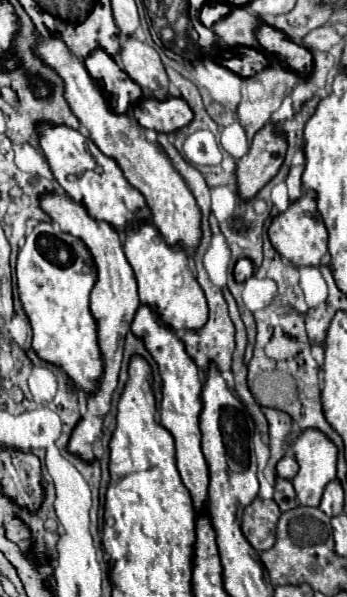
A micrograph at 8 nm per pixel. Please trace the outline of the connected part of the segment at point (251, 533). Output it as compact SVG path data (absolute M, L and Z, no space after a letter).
M255 499L243 511L243 535L247 541L261 553L273 547L275 543L275 525L281 511L275 501Z

